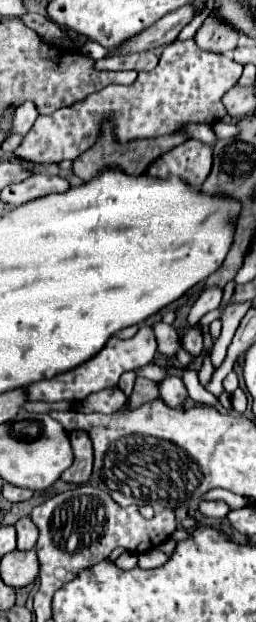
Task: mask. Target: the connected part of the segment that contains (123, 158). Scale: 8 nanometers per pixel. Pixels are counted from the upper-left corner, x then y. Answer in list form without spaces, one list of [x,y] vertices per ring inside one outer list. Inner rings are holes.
[[[106,125],[104,127],[104,133],[100,137],[100,141],[88,149],[86,153],[82,153],[76,161],[74,161],[74,175],[80,177],[82,181],[92,181],[94,177],[98,177],[102,173],[102,169],[110,169],[110,167],[116,167],[128,175],[142,175],[144,169],[162,153],[166,153],[168,149],[180,145],[182,141],[186,141],[186,135],[184,133],[172,133],[172,135],[164,135],[164,137],[156,137],[156,139],[146,139],[146,141],[130,141],[128,145],[120,145],[114,141],[112,133],[110,133],[110,127]]]

